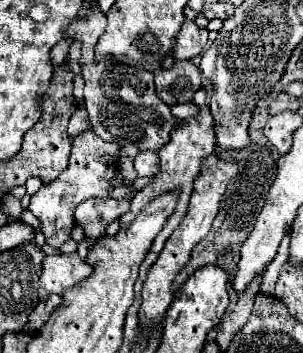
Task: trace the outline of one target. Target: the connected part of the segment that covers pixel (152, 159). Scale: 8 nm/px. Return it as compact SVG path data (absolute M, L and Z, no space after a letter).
M142 150L134 158L134 168L136 168L138 176L152 178L158 172L158 166L160 166L160 160L158 160L158 154L154 150Z

